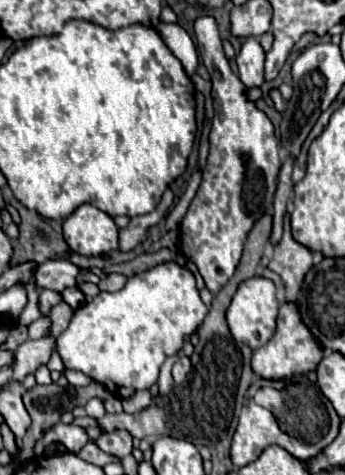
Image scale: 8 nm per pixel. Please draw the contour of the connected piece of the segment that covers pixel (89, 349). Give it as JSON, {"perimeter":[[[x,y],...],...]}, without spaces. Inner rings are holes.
{"perimeter":[[[164,262],[128,278],[122,290],[100,292],[92,302],[80,306],[74,312],[70,326],[56,340],[58,354],[66,368],[84,372],[88,378],[104,384],[114,396],[126,398],[134,390],[144,390],[144,388],[148,390],[152,384],[156,384],[164,360],[180,352],[184,336],[192,334],[206,318],[206,314],[208,308],[200,300],[194,274],[174,262]]]}

